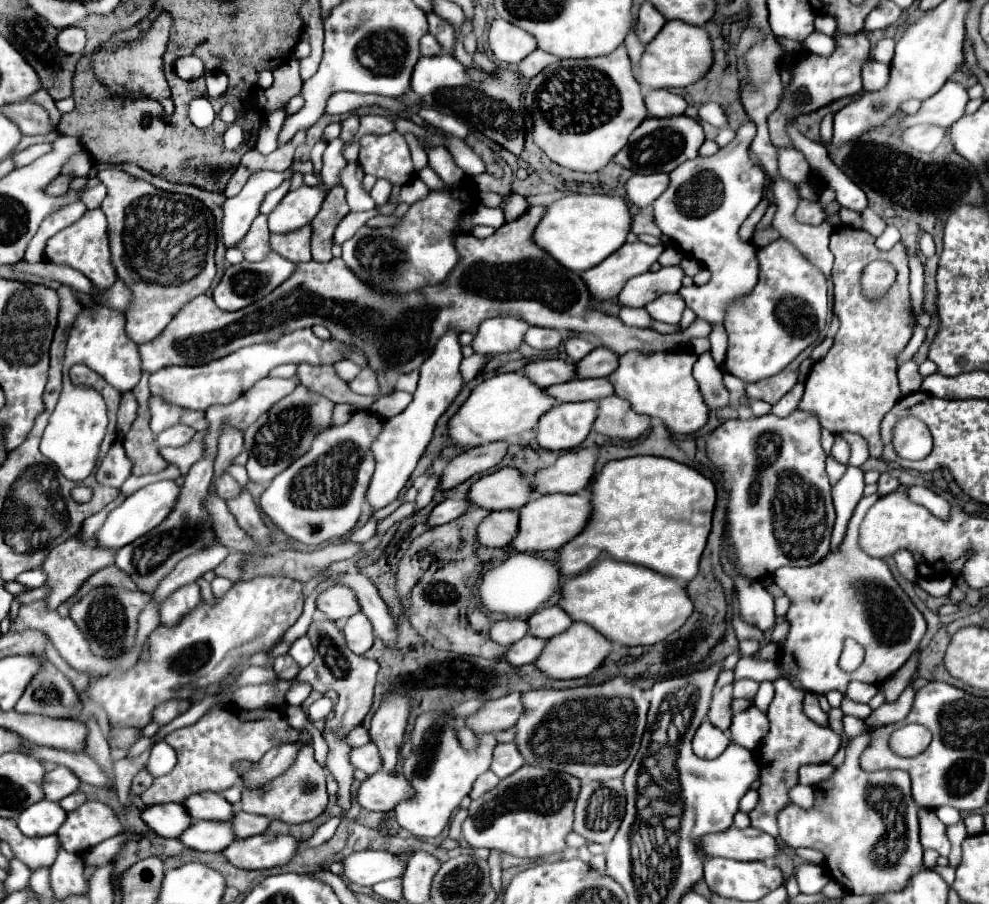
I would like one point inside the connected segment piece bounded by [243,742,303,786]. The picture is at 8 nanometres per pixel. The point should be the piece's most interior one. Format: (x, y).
(276, 761)

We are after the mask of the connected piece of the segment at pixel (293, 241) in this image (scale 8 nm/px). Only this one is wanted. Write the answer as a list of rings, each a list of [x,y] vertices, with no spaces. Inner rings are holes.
[[[311,226],[289,234],[271,234],[271,248],[291,262],[311,260]]]

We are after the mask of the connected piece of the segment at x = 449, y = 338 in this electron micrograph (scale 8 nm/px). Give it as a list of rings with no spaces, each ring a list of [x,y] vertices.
[[[447,330],[437,340],[431,356],[421,364],[421,378],[419,378],[417,392],[413,394],[413,402],[401,414],[389,418],[383,426],[383,432],[373,442],[377,468],[375,468],[375,478],[371,478],[367,494],[365,494],[367,508],[379,510],[399,498],[421,454],[425,452],[427,444],[433,438],[433,430],[435,430],[439,416],[449,408],[449,404],[455,400],[455,396],[463,388],[463,378],[459,372],[461,360],[463,360],[463,354],[461,354],[461,344],[459,344],[459,334],[455,330]]]

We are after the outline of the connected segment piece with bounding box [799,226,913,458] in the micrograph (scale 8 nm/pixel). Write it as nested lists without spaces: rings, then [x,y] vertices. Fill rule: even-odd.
[[[837,226],[833,230],[829,250],[835,256],[831,274],[835,286],[833,312],[841,326],[829,354],[811,368],[799,408],[815,412],[821,418],[821,426],[833,434],[855,432],[863,436],[869,446],[869,454],[873,458],[881,458],[883,446],[879,424],[885,412],[903,396],[897,380],[897,356],[907,346],[913,332],[907,250],[903,242],[897,242],[891,250],[883,252],[875,248],[875,238],[869,232],[855,230],[851,226]],[[873,260],[885,260],[897,270],[897,280],[879,300],[865,298],[861,288],[861,274]]]

